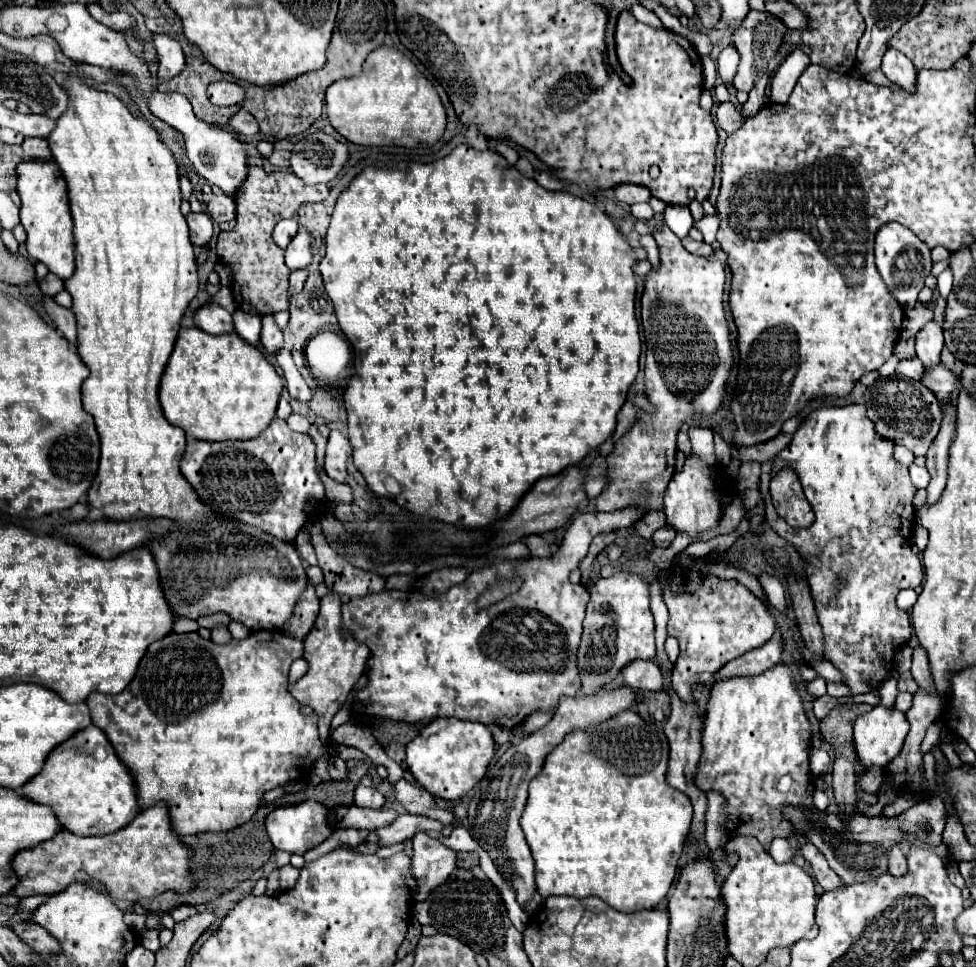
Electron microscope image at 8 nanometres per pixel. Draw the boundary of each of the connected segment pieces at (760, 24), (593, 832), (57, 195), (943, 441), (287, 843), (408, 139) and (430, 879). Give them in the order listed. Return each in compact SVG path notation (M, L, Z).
M750 11L744 25L732 35L732 43L740 53L740 67L736 73L736 79L732 83L732 87L740 89L740 91L750 91L754 87L754 83L764 75L764 69L768 67L768 61L778 53L780 45L784 43L784 37L788 37L790 33L794 33L792 29L788 29L778 17L774 17L768 11Z
M628 709L628 711L618 713L616 717L612 717L610 721L606 721L598 727L590 727L586 731L574 731L574 733L566 735L564 741L546 757L546 763L544 763L542 771L538 773L538 777L530 783L530 797L528 797L526 809L522 813L520 825L522 825L522 831L526 835L526 841L530 845L532 857L536 861L536 887L538 887L538 893L542 897L568 895L568 897L584 899L584 897L596 895L596 897L604 899L610 907L616 907L622 913L634 913L634 911L656 907L668 895L668 889L672 887L672 881L676 877L676 867L678 867L678 859L680 859L682 849L684 849L684 841L686 841L688 831L690 831L692 803L688 801L688 797L684 793L672 789L666 783L666 769L668 769L666 735L662 731L656 731L656 729L644 727L644 725L648 725L648 723L644 723L638 713Z
M30 161L18 167L18 195L22 199L20 221L26 229L28 255L44 263L62 281L74 273L74 251L72 251L72 217L68 209L68 195L64 179L56 165L50 161Z
M946 401L942 403L942 425L940 431L934 439L934 443L928 449L926 455L926 469L930 473L930 485L926 487L928 499L924 503L924 507L934 505L940 495L944 493L946 487L946 469L948 469L948 451L952 445L952 437L954 437L954 429L956 429L956 403L954 401Z
M304 801L298 805L288 805L288 807L280 807L280 809L272 811L266 817L266 831L276 849L304 855L306 851L318 847L322 841L326 841L332 835L332 825L328 823L328 809L322 803Z
M396 47L374 49L358 77L338 79L326 91L326 113L332 127L358 145L434 145L446 127L446 111L434 85Z
M418 833L412 839L412 851L412 873L418 881L414 897L416 901L424 901L456 869L456 851L428 833Z

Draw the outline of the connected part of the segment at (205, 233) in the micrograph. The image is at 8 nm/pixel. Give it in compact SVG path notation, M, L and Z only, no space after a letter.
M190 213L188 215L188 227L190 227L190 241L192 245L206 247L212 239L212 221L206 213Z

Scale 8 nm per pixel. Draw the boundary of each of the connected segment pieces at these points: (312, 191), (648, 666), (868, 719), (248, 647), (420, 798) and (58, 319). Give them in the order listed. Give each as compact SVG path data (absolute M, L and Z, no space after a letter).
M248 167L246 181L234 193L236 227L218 235L218 257L220 263L232 271L230 289L236 309L260 317L288 311L286 291L290 269L284 265L284 251L272 241L272 229L280 219L292 219L304 203L324 201L326 197L328 187L324 183L306 185L290 171L266 173L262 167Z
M632 661L622 671L626 685L640 691L660 691L662 689L662 673L654 661Z
M882 705L854 723L854 747L862 767L886 767L900 753L908 735L906 715Z
M252 631L246 639L240 639L240 641L232 639L226 645L214 643L212 639L204 639L198 633L180 633L180 635L168 633L166 637L154 641L148 647L146 655L142 657L140 667L136 671L134 683L130 683L122 693L118 693L118 695L92 693L86 699L90 713L92 713L92 723L106 733L108 741L112 741L112 747L116 749L120 759L124 763L128 763L128 769L136 777L136 785L138 785L138 793L140 793L140 807L144 809L144 807L156 805L158 801L164 801L170 809L172 825L178 835L196 835L196 833L206 833L206 831L230 831L252 819L252 815L256 813L260 799L266 791L284 787L286 783L298 781L300 777L308 775L310 765L314 765L318 759L326 757L328 751L318 735L318 725L316 725L318 715L316 713L304 715L300 711L302 705L292 697L292 693L288 689L288 669L290 669L292 661L302 655L304 655L304 643L282 631Z
M400 779L392 785L392 791L394 791L394 797L396 801L408 811L408 813L414 813L414 815L426 815L430 819L440 819L444 825L450 825L454 815L450 811L444 811L436 805L434 797L424 791L422 787L414 785L414 783L408 783L406 779Z
M44 297L44 307L46 307L48 315L52 317L52 321L56 323L56 327L58 327L58 329L62 331L62 335L68 339L68 343L70 343L70 345L78 345L74 313L72 313L70 309L64 309L64 307L56 305L52 297Z

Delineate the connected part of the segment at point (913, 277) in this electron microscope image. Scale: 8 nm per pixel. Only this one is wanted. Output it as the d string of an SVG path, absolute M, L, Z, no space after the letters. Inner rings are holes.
M888 223L882 225L876 233L876 245L874 245L874 253L876 253L876 267L882 275L882 279L886 281L888 289L892 291L892 295L898 299L898 303L904 309L912 309L918 301L918 293L924 287L924 279L928 277L930 269L932 269L932 257L930 257L930 247L924 245L924 241L920 241L910 229L906 229L900 223Z

